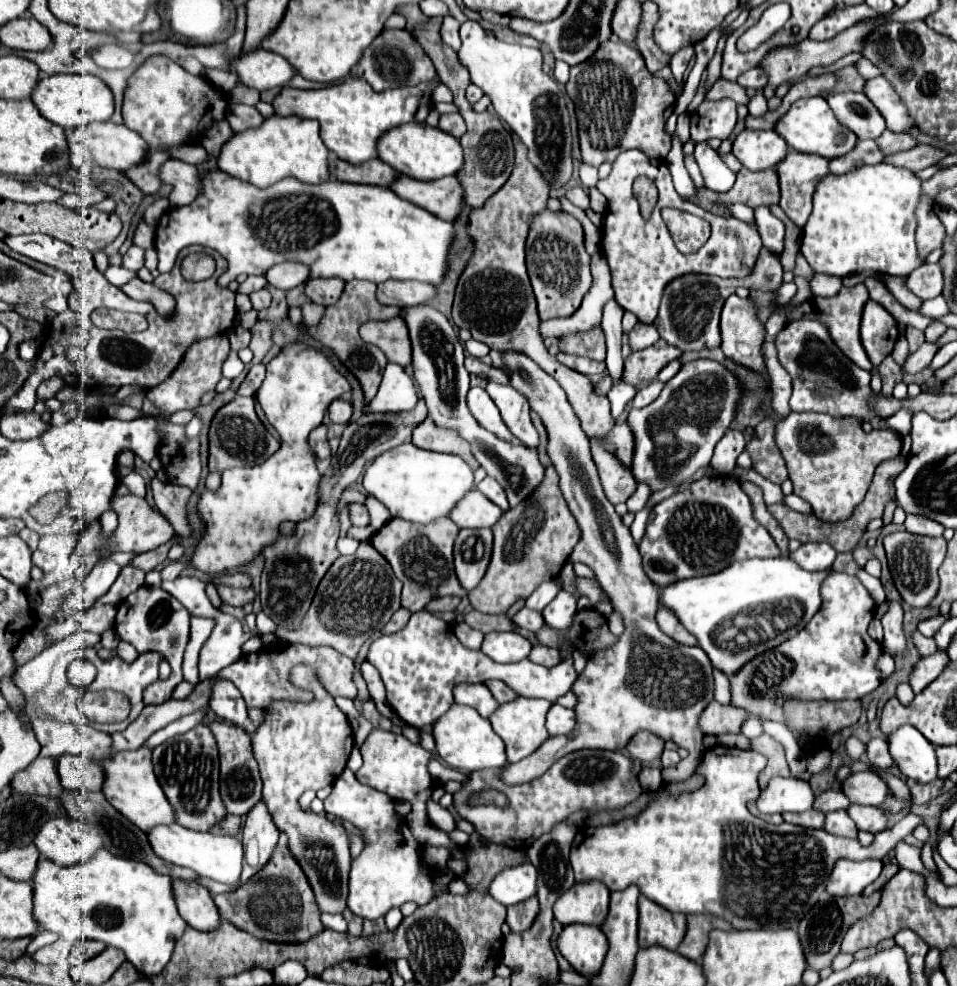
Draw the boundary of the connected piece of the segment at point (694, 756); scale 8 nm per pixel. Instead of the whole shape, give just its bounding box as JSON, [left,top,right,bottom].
[503,350,715,784]

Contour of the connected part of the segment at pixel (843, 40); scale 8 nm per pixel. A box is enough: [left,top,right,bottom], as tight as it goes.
[759,22,875,98]

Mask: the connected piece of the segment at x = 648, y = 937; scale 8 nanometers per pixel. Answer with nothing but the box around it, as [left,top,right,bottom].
[639,898,687,950]

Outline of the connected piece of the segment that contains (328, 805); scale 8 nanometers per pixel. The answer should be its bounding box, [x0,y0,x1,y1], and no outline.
[324,768,447,920]

